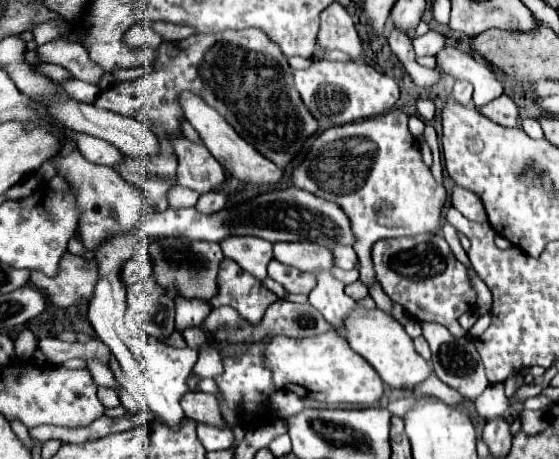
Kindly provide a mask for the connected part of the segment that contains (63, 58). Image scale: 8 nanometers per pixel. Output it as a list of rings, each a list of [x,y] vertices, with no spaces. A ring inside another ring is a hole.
[[[54,39],[50,43],[44,43],[38,47],[38,55],[44,63],[56,63],[66,67],[76,79],[98,85],[100,77],[104,75],[104,69],[98,69],[98,65],[88,57],[88,51],[78,45],[64,39]]]

